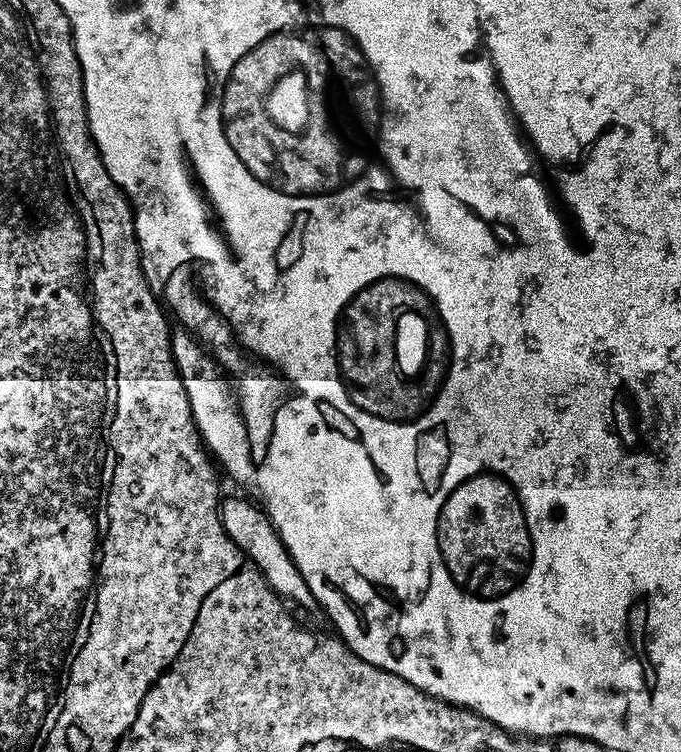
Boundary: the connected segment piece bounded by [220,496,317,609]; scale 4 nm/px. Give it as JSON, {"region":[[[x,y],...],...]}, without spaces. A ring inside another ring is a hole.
{"region":[[[236,496],[230,497],[229,500],[221,499],[220,521],[224,532],[230,534],[234,546],[238,546],[238,550],[244,553],[247,563],[264,575],[266,582],[280,595],[281,600],[289,605],[297,604],[300,608],[315,609],[317,602],[314,594],[310,590],[310,586],[306,586],[306,578],[302,578],[298,566],[294,566],[275,526],[270,522],[263,508],[257,506],[251,499],[248,500],[239,500]]]}

